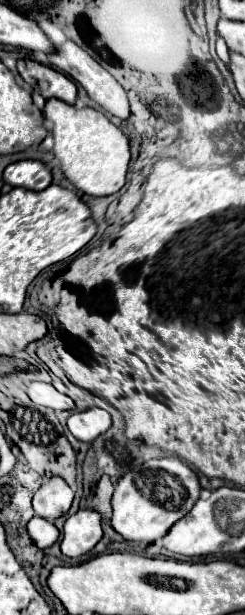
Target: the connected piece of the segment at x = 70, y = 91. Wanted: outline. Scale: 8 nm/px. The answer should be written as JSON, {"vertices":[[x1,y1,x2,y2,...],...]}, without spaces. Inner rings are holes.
{"vertices":[[20,59,18,71,20,71,22,79,34,91,38,91,44,99,58,97,58,99,62,99,70,105,76,103,76,85,64,73,60,73,60,71,48,67,48,65,36,63,32,59]]}

